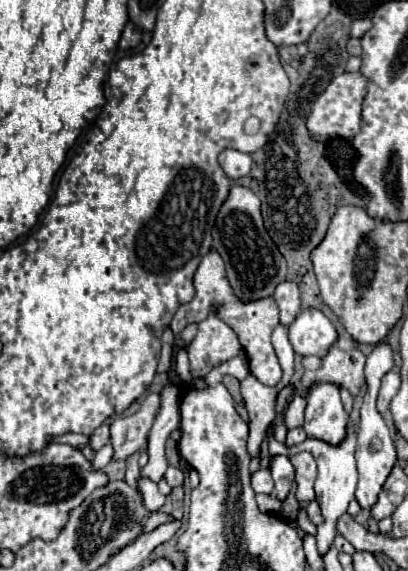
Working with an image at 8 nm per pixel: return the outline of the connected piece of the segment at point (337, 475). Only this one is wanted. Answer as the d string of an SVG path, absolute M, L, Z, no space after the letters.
M348 425L346 437L338 445L330 445L330 443L320 441L316 437L308 437L304 443L294 445L294 447L286 447L286 445L278 443L274 437L270 437L270 441L268 441L270 455L276 455L276 453L290 455L292 451L310 451L314 455L316 463L318 463L318 477L316 477L316 483L314 483L314 491L316 491L316 501L320 503L322 515L326 519L322 525L318 525L318 535L316 535L320 555L324 555L330 549L330 545L332 545L332 541L336 537L336 521L338 521L338 517L342 513L346 513L348 503L354 499L356 481L358 481L358 471L356 471L356 461L354 461L354 449L356 449L356 431L354 431L352 425Z

